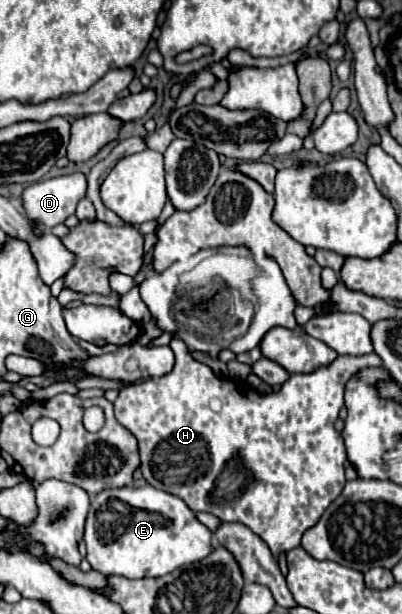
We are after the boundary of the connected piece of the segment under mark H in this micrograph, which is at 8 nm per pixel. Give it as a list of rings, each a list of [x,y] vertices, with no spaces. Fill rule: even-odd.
[[[173,338],[171,340],[171,350],[175,352],[175,368],[161,376],[161,378],[155,378],[155,380],[145,380],[143,384],[135,384],[135,386],[129,386],[129,388],[123,388],[117,396],[117,400],[113,402],[115,404],[115,418],[121,426],[125,426],[135,438],[137,438],[137,444],[139,444],[139,456],[141,456],[141,472],[143,472],[143,478],[147,480],[147,484],[151,484],[153,488],[159,488],[163,492],[169,492],[173,496],[179,496],[181,500],[185,500],[185,504],[193,510],[193,512],[211,512],[215,514],[217,518],[221,518],[223,522],[239,522],[239,524],[245,524],[247,528],[251,528],[257,536],[261,536],[267,546],[271,548],[273,556],[279,556],[279,552],[287,552],[295,546],[301,544],[301,534],[313,526],[313,522],[317,522],[317,518],[321,518],[321,514],[325,512],[325,508],[341,494],[343,486],[345,486],[345,470],[343,470],[343,462],[347,460],[347,454],[345,454],[345,444],[343,444],[343,438],[341,434],[333,428],[337,416],[339,416],[339,410],[343,406],[343,390],[345,390],[345,382],[361,368],[367,368],[367,366],[381,366],[381,358],[377,354],[365,354],[365,356],[337,356],[331,364],[327,366],[319,366],[317,370],[313,372],[307,372],[307,374],[289,374],[289,380],[279,388],[279,392],[273,392],[273,394],[259,394],[251,384],[247,382],[239,382],[239,380],[227,380],[227,378],[217,378],[209,366],[201,364],[201,362],[195,362],[187,350],[187,344],[181,340],[181,338]],[[229,462],[235,462],[237,464],[237,482],[243,484],[241,490],[237,490],[237,496],[231,494],[231,496],[221,496],[217,492],[217,478],[223,474],[223,470],[229,466]]]

